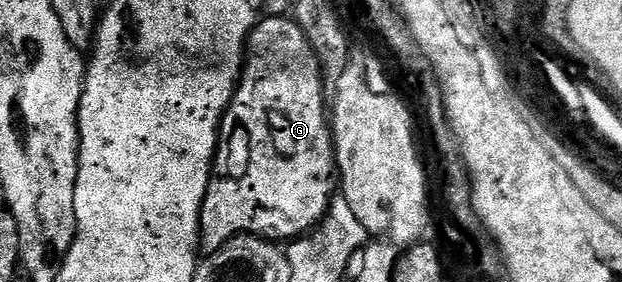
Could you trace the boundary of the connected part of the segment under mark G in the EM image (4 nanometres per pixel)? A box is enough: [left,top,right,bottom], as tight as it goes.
[199,17,339,252]

